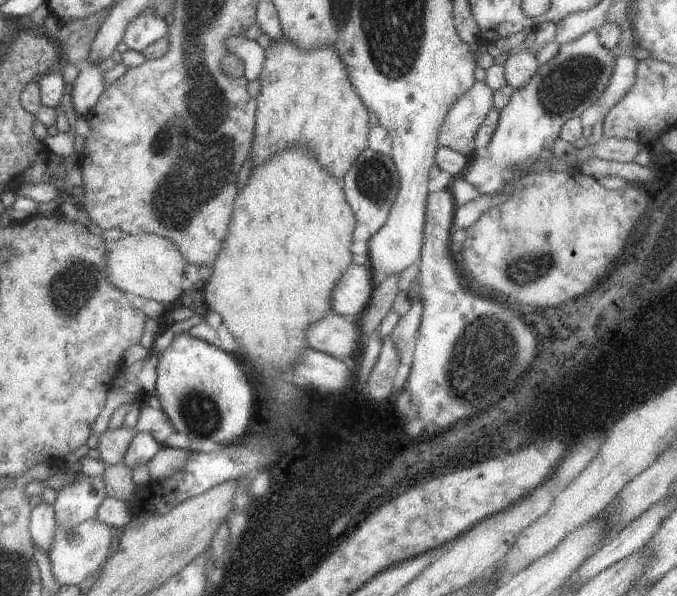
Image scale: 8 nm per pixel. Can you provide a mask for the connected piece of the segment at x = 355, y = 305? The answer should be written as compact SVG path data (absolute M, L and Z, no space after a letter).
M349 264L331 290L329 306L334 314L357 320L371 298L374 285L368 265Z

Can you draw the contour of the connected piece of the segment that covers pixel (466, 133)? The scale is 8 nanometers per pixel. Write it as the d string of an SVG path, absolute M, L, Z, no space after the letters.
M474 82L449 107L437 132L437 146L473 156L474 136L492 108L492 90L482 82Z

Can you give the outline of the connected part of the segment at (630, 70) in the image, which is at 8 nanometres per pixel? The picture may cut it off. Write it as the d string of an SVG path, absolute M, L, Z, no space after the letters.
M621 52L619 56L616 56L608 84L598 99L587 106L581 114L583 124L601 122L605 113L627 94L627 90L633 84L637 64L639 64L639 60L627 52Z

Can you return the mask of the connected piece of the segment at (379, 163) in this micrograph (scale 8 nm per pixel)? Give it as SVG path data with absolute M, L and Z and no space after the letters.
M365 147L357 154L355 162L347 169L342 178L341 190L345 196L345 202L353 213L352 242L357 240L369 240L389 214L389 208L397 194L397 171L391 156L377 154Z

